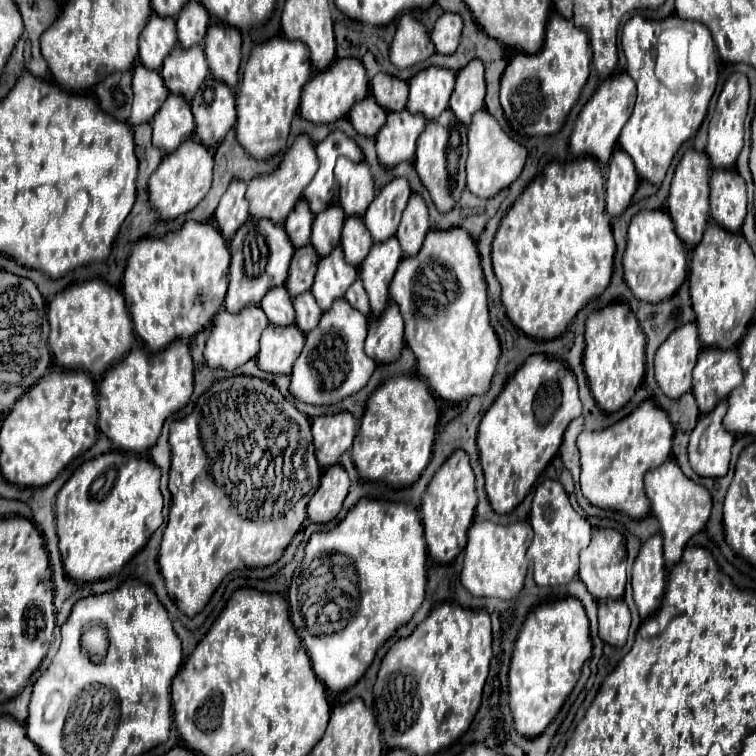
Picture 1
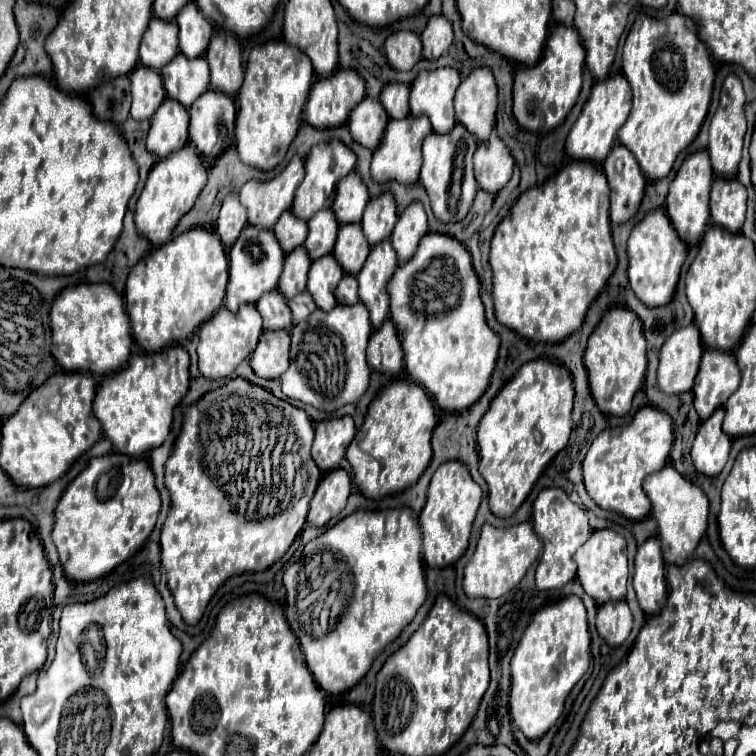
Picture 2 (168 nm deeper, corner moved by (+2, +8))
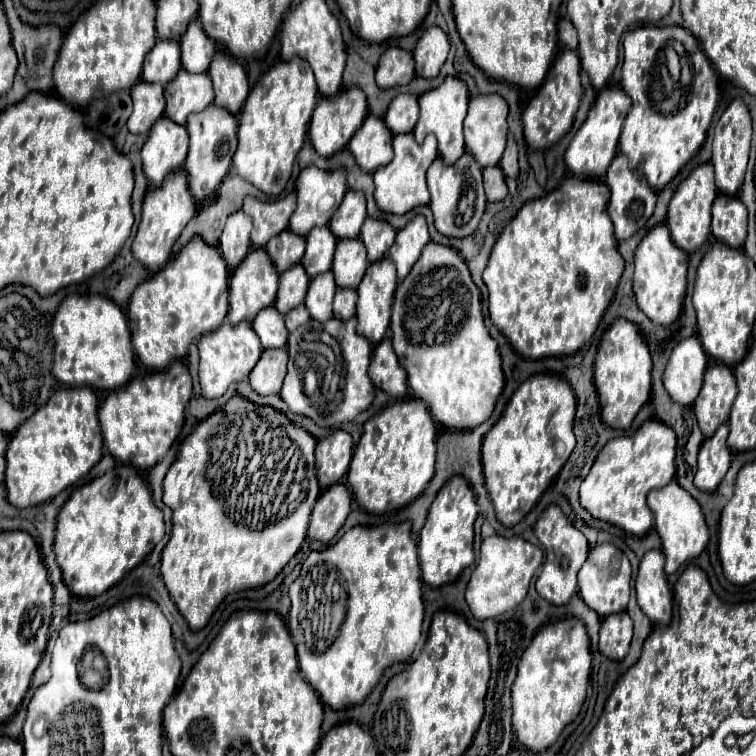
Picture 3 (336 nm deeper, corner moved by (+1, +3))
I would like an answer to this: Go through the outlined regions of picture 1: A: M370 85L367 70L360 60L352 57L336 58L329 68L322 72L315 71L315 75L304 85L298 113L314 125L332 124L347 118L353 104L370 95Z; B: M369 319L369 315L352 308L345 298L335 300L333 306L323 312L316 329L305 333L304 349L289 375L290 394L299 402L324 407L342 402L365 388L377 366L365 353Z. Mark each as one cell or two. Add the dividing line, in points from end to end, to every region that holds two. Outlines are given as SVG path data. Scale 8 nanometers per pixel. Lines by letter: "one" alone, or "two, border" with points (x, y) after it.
A: one
B: one

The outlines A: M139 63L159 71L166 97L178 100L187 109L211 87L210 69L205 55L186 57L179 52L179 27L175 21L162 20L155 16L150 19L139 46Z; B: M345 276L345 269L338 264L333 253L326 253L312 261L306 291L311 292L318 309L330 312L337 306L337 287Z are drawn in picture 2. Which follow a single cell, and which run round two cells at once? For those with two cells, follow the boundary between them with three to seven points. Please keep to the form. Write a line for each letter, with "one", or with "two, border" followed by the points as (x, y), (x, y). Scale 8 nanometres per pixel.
A: two, border (178, 50), (169, 60), (159, 71)
B: one

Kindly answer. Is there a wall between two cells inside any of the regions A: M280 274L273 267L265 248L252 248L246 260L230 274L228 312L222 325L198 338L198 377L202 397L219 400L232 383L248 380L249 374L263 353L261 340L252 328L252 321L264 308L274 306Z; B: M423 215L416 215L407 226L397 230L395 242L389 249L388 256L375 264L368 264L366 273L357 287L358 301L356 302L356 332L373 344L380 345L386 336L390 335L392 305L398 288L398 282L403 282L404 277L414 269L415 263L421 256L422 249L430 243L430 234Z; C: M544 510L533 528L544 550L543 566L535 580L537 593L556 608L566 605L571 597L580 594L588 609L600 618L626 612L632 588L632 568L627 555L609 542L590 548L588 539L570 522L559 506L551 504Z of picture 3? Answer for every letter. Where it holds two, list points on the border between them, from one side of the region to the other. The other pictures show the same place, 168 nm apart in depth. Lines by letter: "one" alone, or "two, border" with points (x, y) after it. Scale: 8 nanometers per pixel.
A: two, border (224, 322), (231, 325), (244, 320), (251, 322)
B: two, border (388, 256), (394, 263), (398, 281)
C: two, border (590, 548), (577, 572), (578, 593)

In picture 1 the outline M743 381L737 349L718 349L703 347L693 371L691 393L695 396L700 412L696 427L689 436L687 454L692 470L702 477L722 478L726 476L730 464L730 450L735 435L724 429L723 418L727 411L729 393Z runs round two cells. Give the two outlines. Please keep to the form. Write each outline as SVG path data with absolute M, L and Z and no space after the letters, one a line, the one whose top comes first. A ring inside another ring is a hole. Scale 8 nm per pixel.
M703 347L693 371L691 393L695 396L700 415L709 414L720 401L727 401L729 393L743 381L737 349Z
M720 401L709 414L701 415L689 436L687 454L692 470L702 477L722 478L730 464L735 435L724 429L727 401Z

